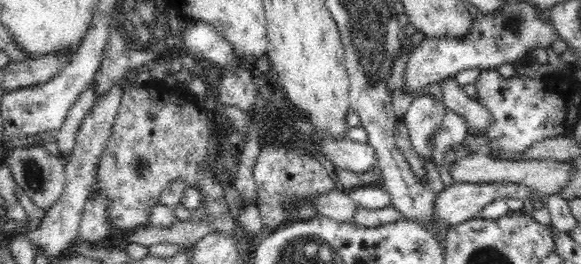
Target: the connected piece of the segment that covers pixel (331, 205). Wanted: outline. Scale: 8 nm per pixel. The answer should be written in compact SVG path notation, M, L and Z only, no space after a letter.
M342 188L327 191L313 197L313 206L320 215L332 218L340 223L353 221L356 204L347 191Z

